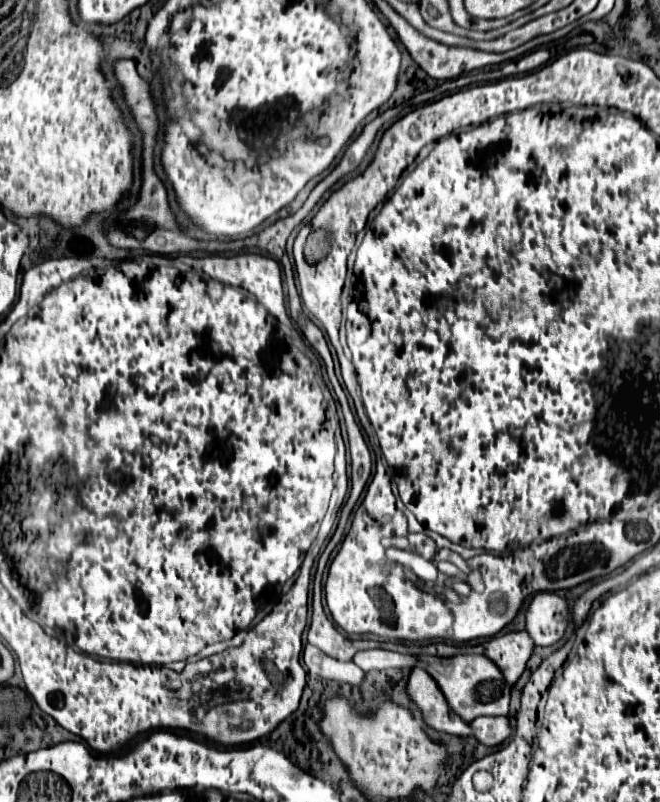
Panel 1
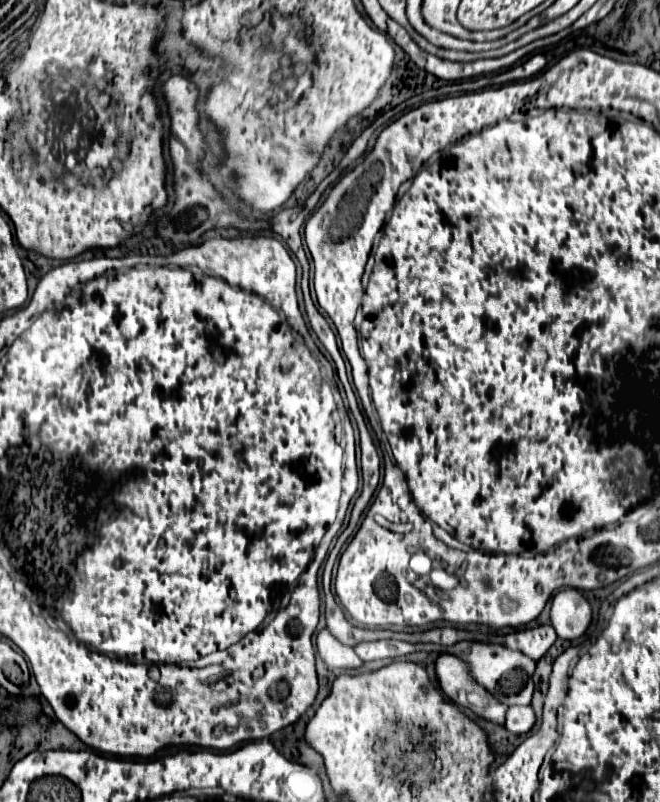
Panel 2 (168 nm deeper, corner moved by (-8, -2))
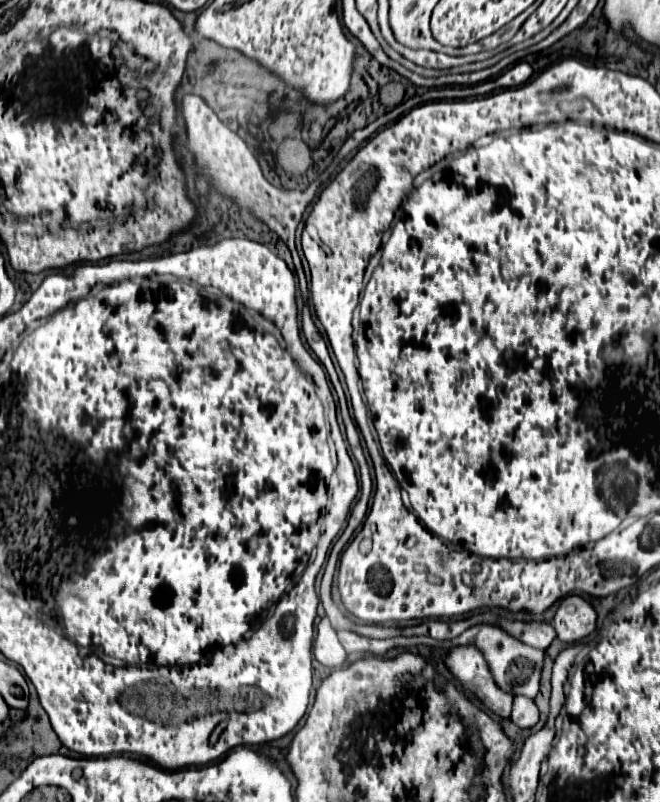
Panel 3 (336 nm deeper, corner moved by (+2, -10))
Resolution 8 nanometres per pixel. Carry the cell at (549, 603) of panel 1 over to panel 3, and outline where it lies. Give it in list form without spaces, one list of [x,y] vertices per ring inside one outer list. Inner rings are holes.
[[[567,595],[551,621],[557,639],[563,643],[575,643],[595,631],[595,609],[579,595]]]

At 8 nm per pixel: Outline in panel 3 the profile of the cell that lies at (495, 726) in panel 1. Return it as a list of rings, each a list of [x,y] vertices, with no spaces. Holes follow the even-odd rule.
[[[513,699],[511,721],[521,729],[531,729],[539,721],[539,711],[533,699]]]

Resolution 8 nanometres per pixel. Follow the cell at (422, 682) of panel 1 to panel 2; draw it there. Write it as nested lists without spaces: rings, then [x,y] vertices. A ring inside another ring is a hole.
[[[443,653],[437,659],[435,671],[443,693],[453,703],[469,707],[477,717],[487,721],[499,725],[505,723],[505,703],[497,703],[497,697],[489,695],[489,691],[485,691],[485,687],[479,683],[473,683],[473,677],[469,677],[469,663],[465,663],[461,657]]]

